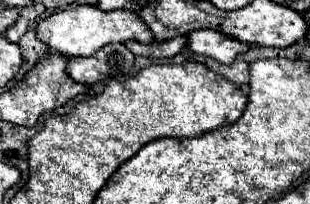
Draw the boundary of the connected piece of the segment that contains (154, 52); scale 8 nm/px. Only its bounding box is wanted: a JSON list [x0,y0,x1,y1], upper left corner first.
[125,35,187,59]

